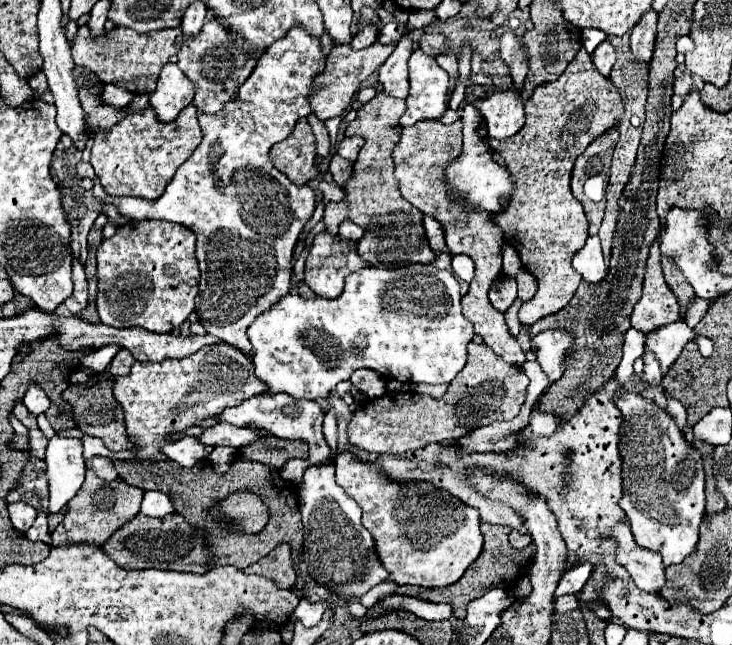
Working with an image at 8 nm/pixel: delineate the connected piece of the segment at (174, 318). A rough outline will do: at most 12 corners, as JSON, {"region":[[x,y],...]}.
{"region":[[129,221],[97,247],[101,323],[171,333],[195,233]]}

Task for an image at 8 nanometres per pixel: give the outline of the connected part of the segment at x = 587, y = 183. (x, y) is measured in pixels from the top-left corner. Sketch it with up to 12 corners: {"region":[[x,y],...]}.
{"region":[[613,127],[575,161],[571,191],[581,201],[589,235],[605,213]]}

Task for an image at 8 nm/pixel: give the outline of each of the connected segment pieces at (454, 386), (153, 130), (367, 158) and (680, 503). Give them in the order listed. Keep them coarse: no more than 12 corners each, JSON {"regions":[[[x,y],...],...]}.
{"regions":[[[485,343],[441,399],[389,391],[355,409],[351,445],[405,453],[513,419],[521,367]],[[197,109],[93,135],[107,195],[153,201],[201,143]],[[379,91],[345,135],[365,145],[323,221],[363,229],[373,267],[433,263],[393,173],[405,99]],[[635,391],[623,415],[623,499],[635,543],[665,567],[695,549],[701,453]]]}

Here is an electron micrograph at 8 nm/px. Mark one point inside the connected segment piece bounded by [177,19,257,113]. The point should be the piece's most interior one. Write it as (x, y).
(216, 61)

